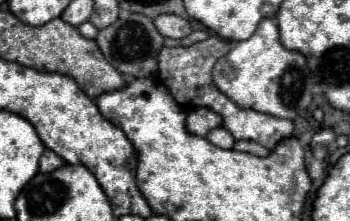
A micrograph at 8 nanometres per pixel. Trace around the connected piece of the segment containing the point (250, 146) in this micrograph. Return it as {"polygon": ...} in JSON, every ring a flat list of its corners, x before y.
{"polygon":[[235,141,235,151,245,151,245,153,251,153,251,155,257,155,257,157,269,155,269,149,259,145,257,141]]}

